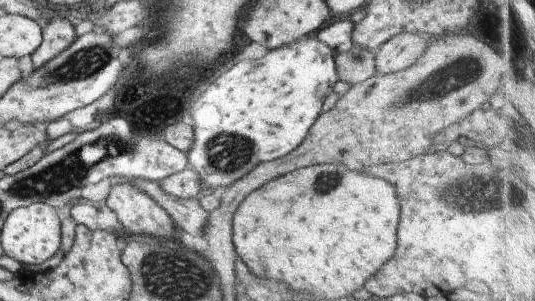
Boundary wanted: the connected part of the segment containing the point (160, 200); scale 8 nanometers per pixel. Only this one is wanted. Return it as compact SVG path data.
M136 178L127 180L132 182L138 190L142 190L144 194L148 194L156 204L162 207L162 210L166 214L170 215L178 229L184 229L186 232L192 234L192 236L202 236L204 234L204 228L206 228L206 218L208 218L208 211L206 211L199 203L197 199L180 199L176 196L166 194L162 188L160 188L159 182L146 182L141 180L136 183Z

